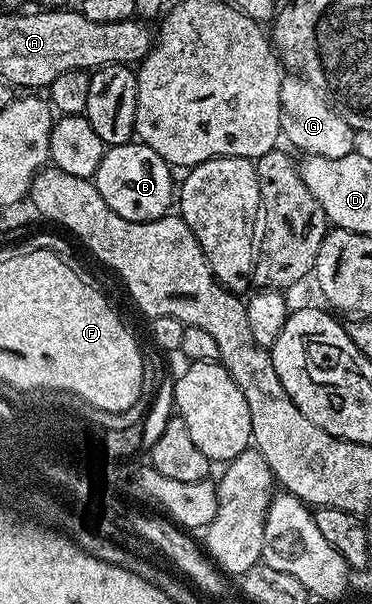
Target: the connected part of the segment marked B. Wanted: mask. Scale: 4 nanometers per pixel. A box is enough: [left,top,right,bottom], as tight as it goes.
[95,142,175,222]

